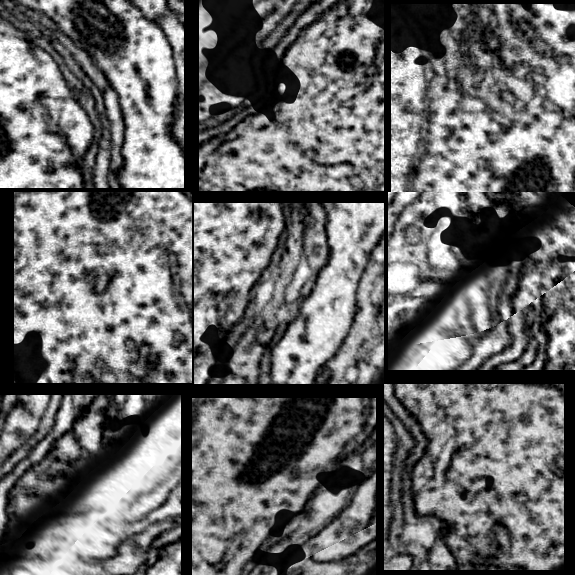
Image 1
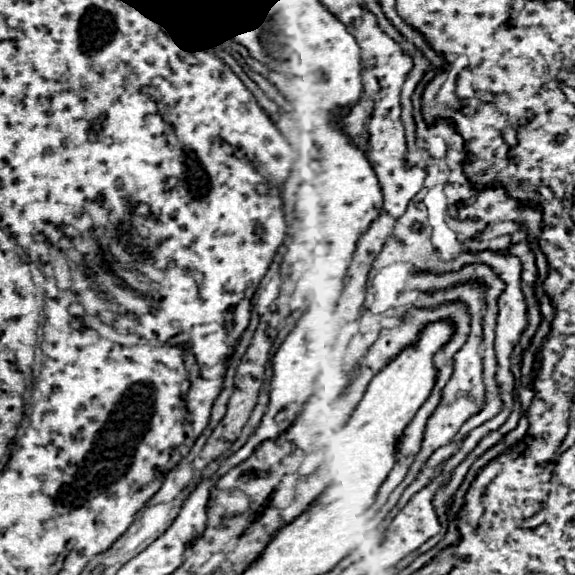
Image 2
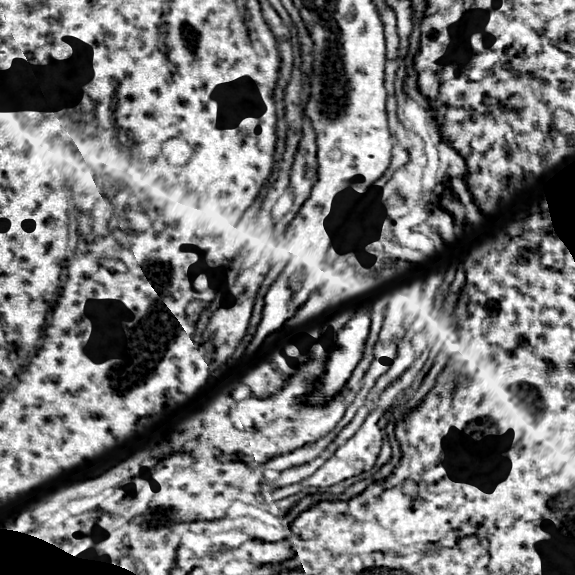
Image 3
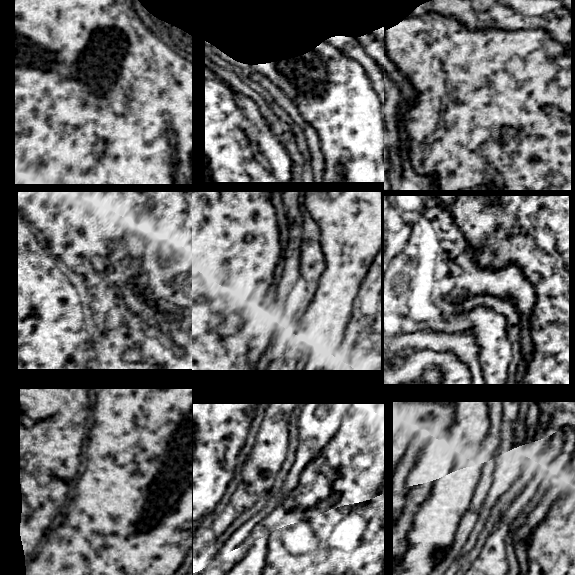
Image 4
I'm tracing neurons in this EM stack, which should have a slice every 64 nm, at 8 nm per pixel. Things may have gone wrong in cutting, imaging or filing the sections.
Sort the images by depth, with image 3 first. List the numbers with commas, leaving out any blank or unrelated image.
3, 4, 1, 2

